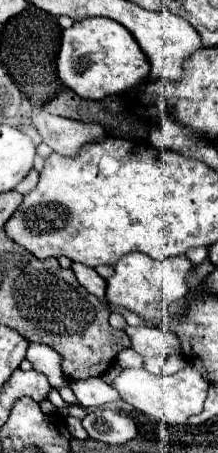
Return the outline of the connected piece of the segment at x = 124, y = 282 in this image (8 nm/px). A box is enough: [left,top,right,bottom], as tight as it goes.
[106,253,194,321]

